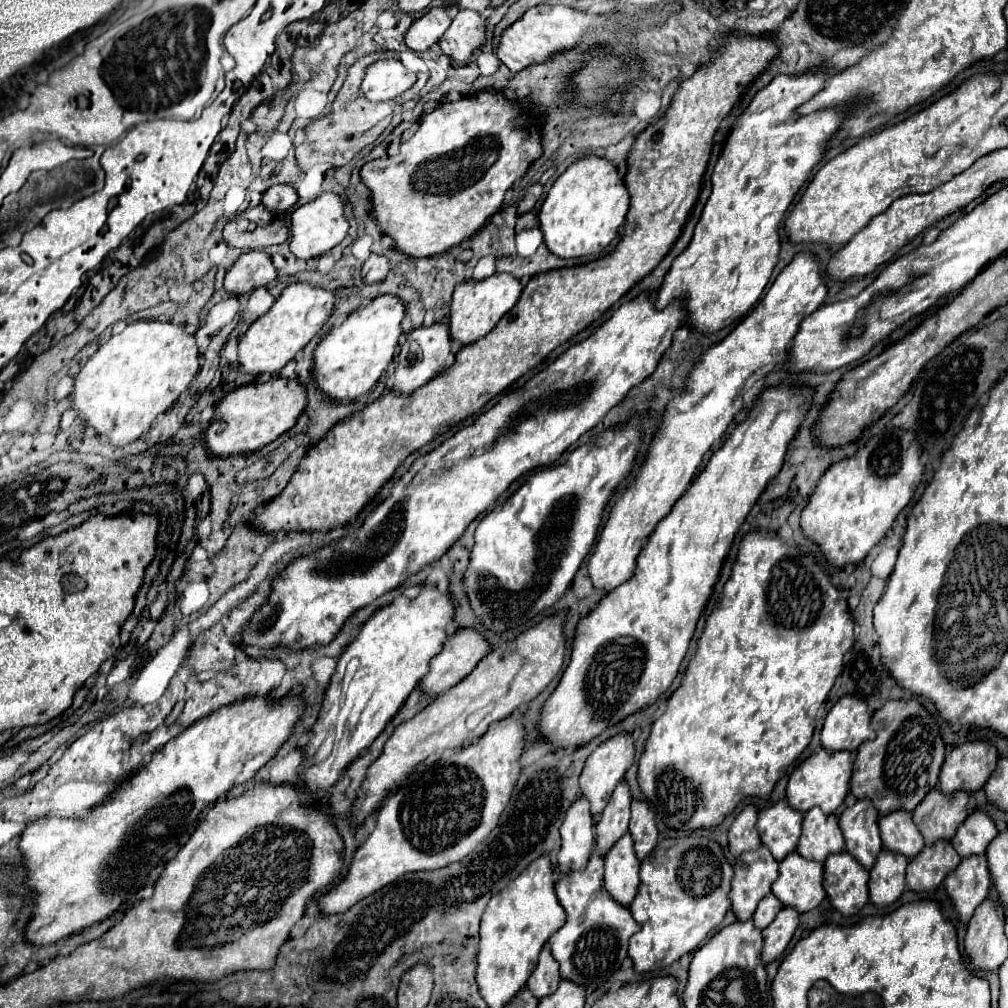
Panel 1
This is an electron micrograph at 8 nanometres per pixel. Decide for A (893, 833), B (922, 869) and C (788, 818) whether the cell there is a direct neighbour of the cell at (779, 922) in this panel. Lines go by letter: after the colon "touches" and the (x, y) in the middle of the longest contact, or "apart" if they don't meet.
A: apart
B: apart
C: apart

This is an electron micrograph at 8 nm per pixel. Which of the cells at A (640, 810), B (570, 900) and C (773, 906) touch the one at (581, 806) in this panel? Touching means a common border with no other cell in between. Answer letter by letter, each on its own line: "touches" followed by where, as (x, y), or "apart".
A: apart
B: touches (581, 868)
C: apart

